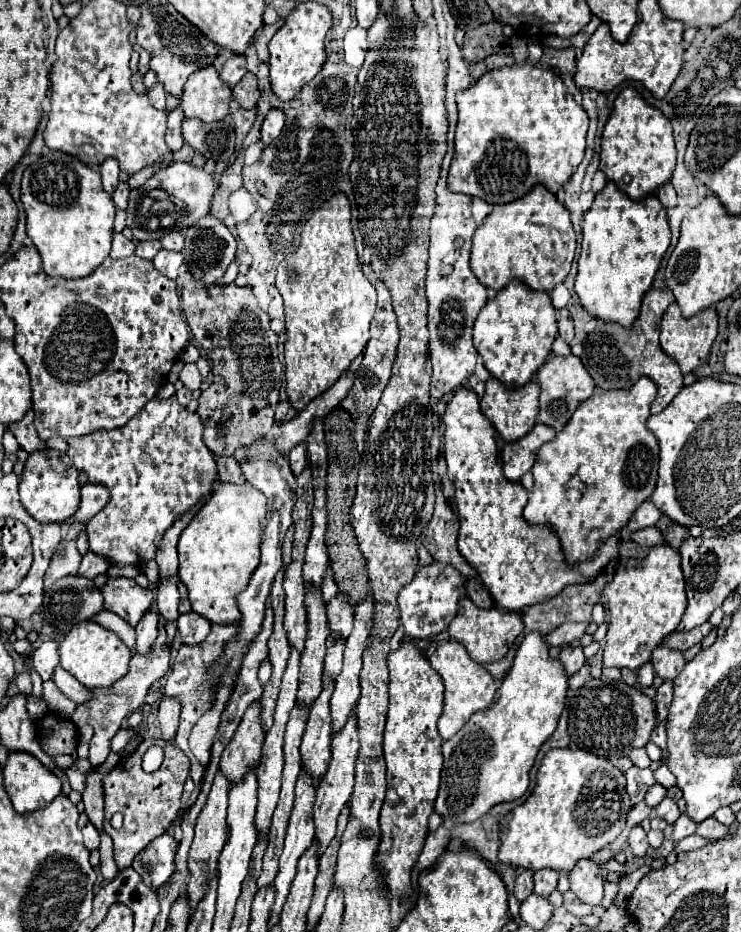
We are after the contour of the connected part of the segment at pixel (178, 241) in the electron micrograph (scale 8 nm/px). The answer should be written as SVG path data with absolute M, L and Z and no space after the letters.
M170 232L170 234L162 236L160 242L162 242L162 246L164 246L166 250L176 250L176 252L182 250L182 246L184 246L184 238L182 238L180 232Z

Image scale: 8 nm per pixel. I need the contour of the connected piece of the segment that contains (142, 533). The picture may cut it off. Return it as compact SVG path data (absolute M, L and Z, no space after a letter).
M172 396L168 400L152 398L140 414L136 414L126 426L118 430L96 430L82 438L70 438L66 454L72 458L74 466L82 470L90 482L100 482L110 490L108 506L98 512L88 524L90 552L102 554L112 564L142 564L154 558L158 542L164 532L188 510L192 510L200 498L210 494L216 480L214 456L202 442L202 422L198 414L188 412Z

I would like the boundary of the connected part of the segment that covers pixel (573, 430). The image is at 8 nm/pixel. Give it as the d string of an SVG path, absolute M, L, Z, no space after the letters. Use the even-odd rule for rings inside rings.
M640 378L626 390L596 392L578 406L562 432L538 450L532 466L534 490L524 516L530 524L550 524L558 530L568 562L588 560L602 540L618 534L634 510L652 496L658 470L658 440L646 428L646 420L654 398L656 386L650 378ZM574 474L588 484L586 494L562 488Z

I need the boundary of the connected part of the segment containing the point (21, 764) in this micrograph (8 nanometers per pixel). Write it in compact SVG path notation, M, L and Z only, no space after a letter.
M10 752L2 772L4 788L20 814L48 806L62 792L60 778L32 754Z

